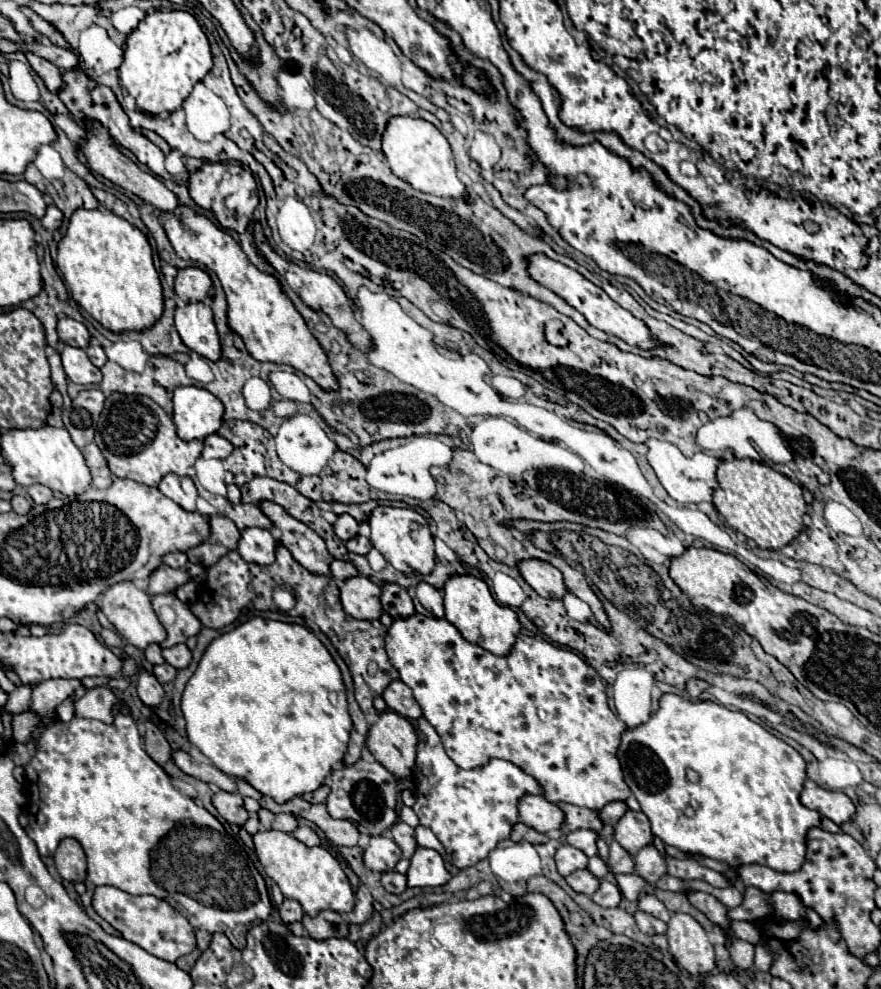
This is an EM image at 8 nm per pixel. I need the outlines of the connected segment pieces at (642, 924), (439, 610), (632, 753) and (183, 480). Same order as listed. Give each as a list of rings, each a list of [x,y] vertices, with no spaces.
[[[635,912],[635,920],[641,932],[653,936],[653,934],[665,934],[667,932],[667,924],[657,920],[655,916],[645,916],[645,912]]]
[[[419,582],[415,588],[415,598],[435,618],[443,618],[443,598],[441,598],[437,588],[433,588],[427,582]]]
[[[663,694],[659,710],[649,722],[623,732],[617,754],[627,786],[641,804],[641,812],[649,818],[653,834],[665,844],[731,866],[761,864],[777,872],[801,868],[807,830],[821,826],[819,812],[805,808],[799,800],[807,780],[805,760],[801,760],[795,748],[775,738],[743,712],[729,710],[711,700],[691,702],[679,694]]]
[[[167,474],[159,482],[159,490],[177,502],[183,510],[195,512],[195,500],[197,500],[197,488],[189,476],[177,476],[177,474]]]

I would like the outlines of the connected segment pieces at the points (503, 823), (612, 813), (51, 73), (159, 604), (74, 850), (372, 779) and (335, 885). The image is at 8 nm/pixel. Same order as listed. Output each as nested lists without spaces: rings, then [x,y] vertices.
[[[421,716],[419,718],[419,728],[425,734],[425,744],[423,748],[417,752],[417,760],[415,760],[415,768],[411,774],[411,782],[413,782],[413,792],[415,792],[415,806],[413,812],[417,814],[419,822],[423,826],[427,826],[443,844],[445,852],[451,858],[451,864],[455,868],[469,868],[475,866],[477,862],[485,860],[487,854],[497,846],[497,842],[509,838],[513,826],[519,820],[519,800],[525,794],[543,794],[541,792],[541,784],[537,784],[537,780],[533,780],[533,776],[521,772],[521,768],[517,768],[515,764],[509,764],[509,760],[489,760],[487,764],[483,764],[481,768],[471,768],[471,770],[461,770],[457,768],[457,764],[447,756],[443,742],[439,738],[439,734],[435,732],[435,728]]]
[[[613,802],[613,804],[607,804],[605,808],[599,810],[599,816],[603,820],[603,832],[599,832],[599,856],[607,862],[607,854],[609,854],[609,846],[607,846],[607,840],[613,836],[613,828],[617,824],[617,820],[627,812],[627,804],[625,802]]]
[[[25,52],[25,58],[33,66],[33,70],[45,80],[49,90],[57,92],[61,88],[61,72],[55,64],[51,64],[49,60],[41,60],[41,56],[33,56],[33,52]]]
[[[159,594],[151,602],[157,618],[167,630],[167,638],[161,648],[171,648],[179,642],[185,642],[189,636],[195,636],[201,630],[201,620],[197,620],[191,608],[175,598],[175,594]]]
[[[73,838],[61,840],[61,844],[55,850],[55,866],[63,880],[69,882],[83,882],[87,874],[87,860],[81,844]]]
[[[359,760],[343,770],[331,774],[331,794],[327,798],[327,810],[333,818],[349,820],[357,824],[361,830],[369,832],[371,836],[381,834],[385,828],[391,828],[397,822],[397,792],[409,786],[407,780],[397,780],[389,774],[379,762],[365,762]]]
[[[259,830],[253,834],[253,844],[265,874],[275,880],[285,898],[297,900],[303,906],[305,914],[317,916],[321,910],[349,912],[353,908],[353,888],[339,862],[323,846],[309,848],[301,844],[293,834],[279,830]]]

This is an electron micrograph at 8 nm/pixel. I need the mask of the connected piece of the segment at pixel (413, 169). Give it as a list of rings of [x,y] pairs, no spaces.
[[[391,116],[381,138],[381,150],[391,172],[415,190],[435,196],[465,196],[465,184],[455,174],[455,162],[447,138],[431,122],[413,116]]]

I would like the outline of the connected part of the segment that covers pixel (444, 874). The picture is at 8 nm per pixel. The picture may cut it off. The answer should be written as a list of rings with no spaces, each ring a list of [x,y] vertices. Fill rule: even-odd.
[[[419,846],[411,856],[411,866],[407,870],[407,886],[443,886],[451,880],[449,870],[437,850]]]

